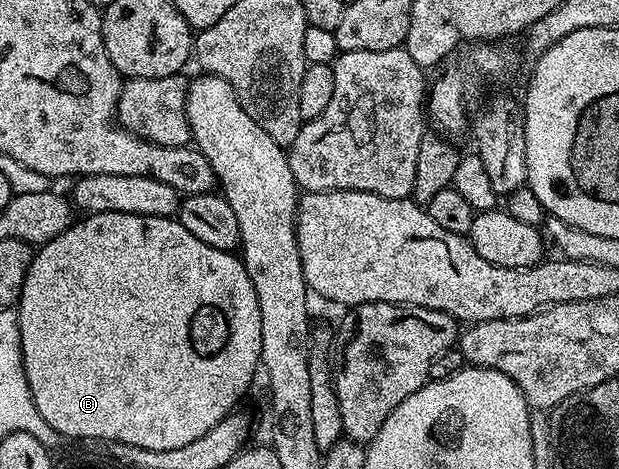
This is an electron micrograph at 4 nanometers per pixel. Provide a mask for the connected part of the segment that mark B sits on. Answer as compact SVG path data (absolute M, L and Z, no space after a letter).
M90 213L83 219L73 220L71 227L62 231L50 243L39 246L35 250L30 267L26 271L26 283L22 283L22 295L18 302L18 312L20 315L20 338L22 339L22 359L24 360L24 370L26 379L30 383L30 395L34 399L34 407L38 407L38 415L50 423L50 427L61 438L64 437L89 437L92 441L104 441L103 443L130 443L134 447L146 447L150 451L170 451L174 447L183 447L186 443L191 443L193 439L202 439L214 423L218 423L222 418L228 416L237 408L236 405L244 397L244 392L252 385L252 380L256 377L256 369L261 368L260 356L262 355L262 311L258 311L258 295L254 291L254 283L250 283L250 275L246 271L243 260L235 252L218 250L215 247L207 246L197 236L182 225L179 219L170 217L147 217L146 215L130 215L129 213Z

